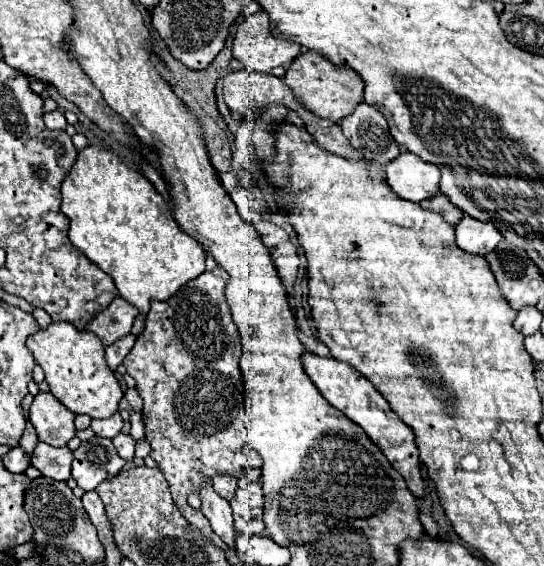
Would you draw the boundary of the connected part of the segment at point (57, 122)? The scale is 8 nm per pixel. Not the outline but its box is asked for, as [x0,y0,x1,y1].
[45,110,67,130]

